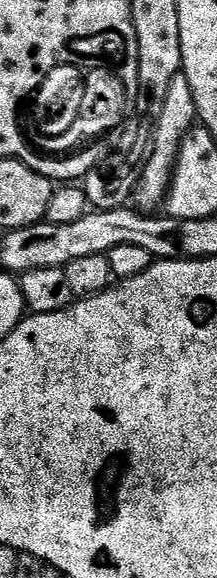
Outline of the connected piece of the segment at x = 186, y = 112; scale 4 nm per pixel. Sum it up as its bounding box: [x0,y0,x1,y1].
[134,73,196,212]

